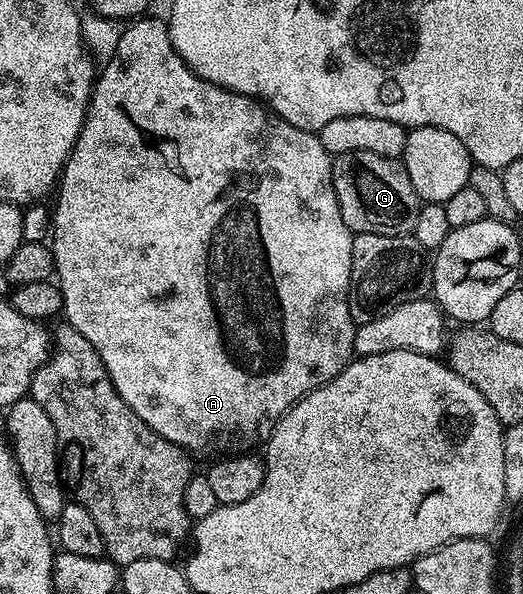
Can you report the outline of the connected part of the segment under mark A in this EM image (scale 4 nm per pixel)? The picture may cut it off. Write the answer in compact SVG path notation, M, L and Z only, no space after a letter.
M140 16L122 31L116 51L106 59L107 67L104 70L102 67L101 73L95 79L95 89L91 91L91 102L87 106L87 119L83 121L79 139L76 140L75 147L71 150L70 158L63 165L62 174L59 175L49 235L49 245L55 257L54 277L57 279L57 285L63 297L62 313L65 315L66 322L73 328L77 328L77 332L81 332L81 336L85 336L85 340L89 340L89 344L93 344L93 348L97 352L97 356L101 356L101 364L105 364L109 380L113 384L113 388L117 388L121 400L125 400L125 404L129 404L129 408L133 408L133 412L137 412L137 416L141 416L141 420L145 420L145 424L149 424L149 428L153 428L153 432L157 432L157 436L182 446L184 451L192 456L204 454L209 458L208 460L215 460L220 456L246 455L255 450L254 446L262 447L266 443L275 431L275 425L283 419L284 414L300 398L306 396L310 390L316 390L318 386L324 386L329 380L333 380L346 368L347 363L352 361L355 354L357 324L351 319L347 293L349 292L351 261L353 260L353 232L345 224L345 220L341 216L341 208L337 204L337 192L333 188L333 172L331 171L333 156L321 144L318 133L302 130L289 124L274 110L249 94L238 94L227 90L224 86L218 86L194 74L183 63L183 57L173 48L168 23L164 19L162 22L159 18L151 17Z

